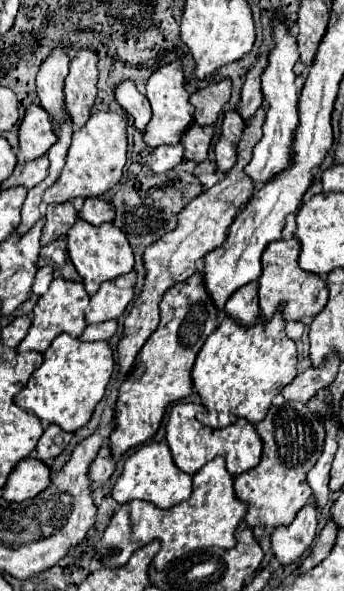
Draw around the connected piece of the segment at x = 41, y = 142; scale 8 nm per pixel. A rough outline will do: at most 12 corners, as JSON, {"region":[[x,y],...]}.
{"region":[[31,105],[19,127],[17,161],[45,155],[55,135],[43,107]]}

